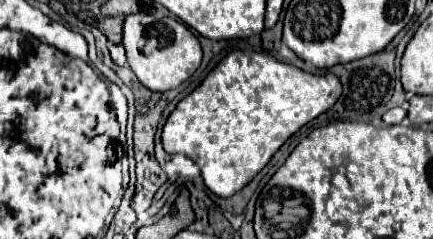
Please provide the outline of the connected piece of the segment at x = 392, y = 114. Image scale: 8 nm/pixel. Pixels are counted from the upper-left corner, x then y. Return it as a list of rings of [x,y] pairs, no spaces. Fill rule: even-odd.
[[[390,108],[384,116],[382,116],[382,120],[386,122],[386,124],[400,124],[402,120],[406,118],[406,110],[404,108]]]

